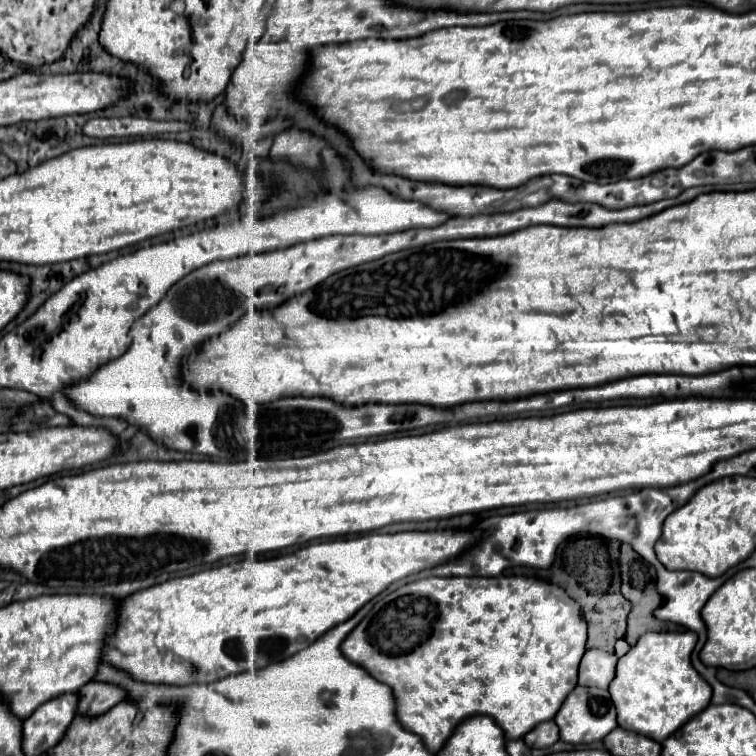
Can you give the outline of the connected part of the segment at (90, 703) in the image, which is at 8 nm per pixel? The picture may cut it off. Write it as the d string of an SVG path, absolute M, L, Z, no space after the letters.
M93 681L83 685L77 691L77 695L79 695L77 713L85 717L103 715L125 699L125 691L121 687L107 685L107 683L93 683Z

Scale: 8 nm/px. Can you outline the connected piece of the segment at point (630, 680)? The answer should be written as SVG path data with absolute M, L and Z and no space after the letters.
M693 631L645 633L619 659L615 679L609 685L619 727L649 735L661 743L709 705L711 687L691 665L695 643L697 635Z

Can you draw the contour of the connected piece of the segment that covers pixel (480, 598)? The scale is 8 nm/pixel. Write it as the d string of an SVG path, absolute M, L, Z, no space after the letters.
M501 575L499 577L427 577L427 579L407 583L399 589L387 593L383 599L379 599L371 607L371 611L363 617L363 621L345 637L345 641L341 643L341 651L349 661L365 667L377 681L381 681L381 683L385 683L393 689L395 715L397 715L397 721L401 723L401 727L405 727L407 731L419 735L421 741L425 743L425 747L431 753L437 753L445 745L445 741L449 739L449 735L453 733L457 723L465 717L471 717L471 715L489 715L489 717L493 717L495 723L505 731L505 735L509 739L521 739L537 723L543 723L545 719L553 719L555 713L559 711L561 703L569 695L569 691L573 691L573 687L577 685L577 669L579 669L579 661L585 653L585 641L587 641L587 625L581 617L581 609L579 609L577 601L573 601L561 587L557 587L553 583L539 581L539 579L533 579L533 577L515 575Z

